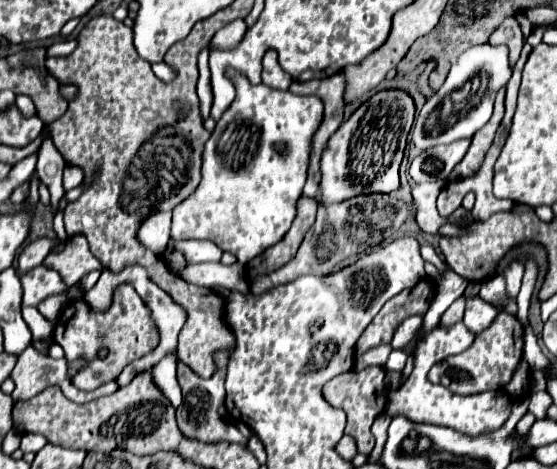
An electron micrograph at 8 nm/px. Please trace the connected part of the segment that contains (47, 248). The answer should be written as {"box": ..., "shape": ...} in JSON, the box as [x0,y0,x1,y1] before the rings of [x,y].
{"box":[18,237,60,275],"shape":[[[48,237],[32,241],[32,247],[24,247],[24,251],[18,257],[18,275],[24,275],[30,269],[42,265],[46,255],[54,251],[58,245],[60,245],[60,239],[48,239]]]}

